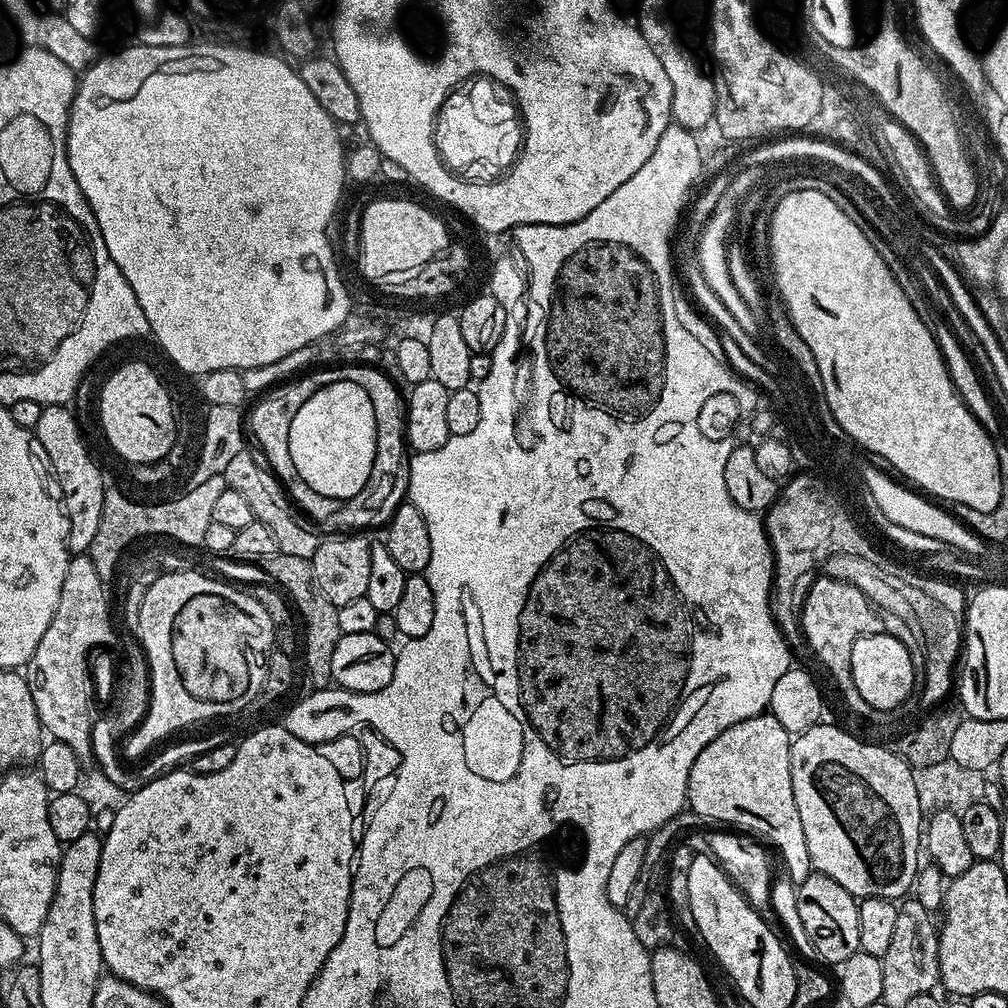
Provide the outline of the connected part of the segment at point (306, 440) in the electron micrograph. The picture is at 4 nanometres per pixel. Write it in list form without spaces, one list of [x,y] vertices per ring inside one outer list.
[[[339,378],[333,380],[333,384],[325,383],[318,391],[308,394],[308,404],[300,408],[296,424],[291,424],[290,427],[292,449],[289,452],[298,474],[310,489],[343,502],[348,500],[348,492],[357,496],[370,478],[376,453],[376,419],[374,406],[370,406],[370,397],[367,396],[366,390],[362,390],[362,386]]]

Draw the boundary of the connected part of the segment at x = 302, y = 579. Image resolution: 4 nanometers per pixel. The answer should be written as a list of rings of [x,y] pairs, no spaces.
[[[283,552],[270,554],[270,558],[262,558],[258,561],[266,575],[277,582],[287,591],[284,591],[296,607],[297,613],[301,614],[306,628],[304,640],[304,664],[310,678],[313,689],[327,688],[333,683],[333,654],[334,647],[342,636],[338,625],[338,608],[334,607],[330,600],[317,590],[316,579],[313,574],[311,560],[286,555]]]

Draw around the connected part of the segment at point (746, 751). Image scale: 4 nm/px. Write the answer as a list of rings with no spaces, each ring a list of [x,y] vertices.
[[[761,714],[754,718],[746,718],[718,734],[714,742],[710,742],[694,758],[694,766],[688,779],[687,807],[693,808],[700,816],[708,820],[721,820],[724,826],[737,824],[737,829],[745,833],[757,832],[765,836],[774,847],[780,851],[784,859],[784,868],[793,880],[793,885],[799,886],[803,880],[814,872],[810,850],[806,846],[806,833],[802,831],[802,818],[798,818],[798,806],[794,802],[794,786],[790,770],[790,754],[792,753],[793,737],[771,714]]]

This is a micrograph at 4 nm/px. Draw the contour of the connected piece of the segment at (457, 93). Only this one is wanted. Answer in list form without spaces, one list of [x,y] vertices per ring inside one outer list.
[[[473,78],[457,84],[444,97],[432,129],[436,152],[445,168],[473,182],[507,173],[522,151],[525,136],[520,110],[511,91],[487,78]]]

